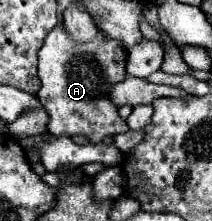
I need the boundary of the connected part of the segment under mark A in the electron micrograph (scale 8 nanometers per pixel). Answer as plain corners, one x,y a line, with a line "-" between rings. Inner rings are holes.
58,22
38,50
38,74
42,80
38,100
48,110
46,130
58,138
82,134
92,144
102,142
106,136
126,132
130,128
128,122
120,118
118,106
108,98
108,90
126,78
126,56
124,42
110,38
100,28
92,42
72,42
64,30
64,22

